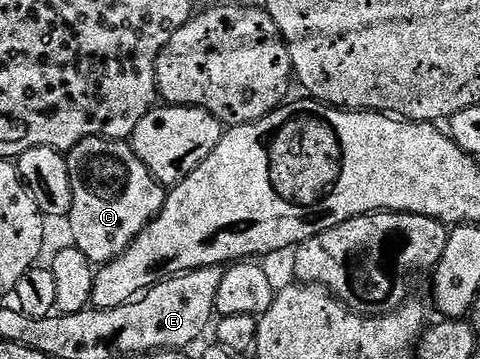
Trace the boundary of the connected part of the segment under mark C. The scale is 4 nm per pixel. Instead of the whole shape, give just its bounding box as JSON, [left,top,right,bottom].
[66,137,167,267]

